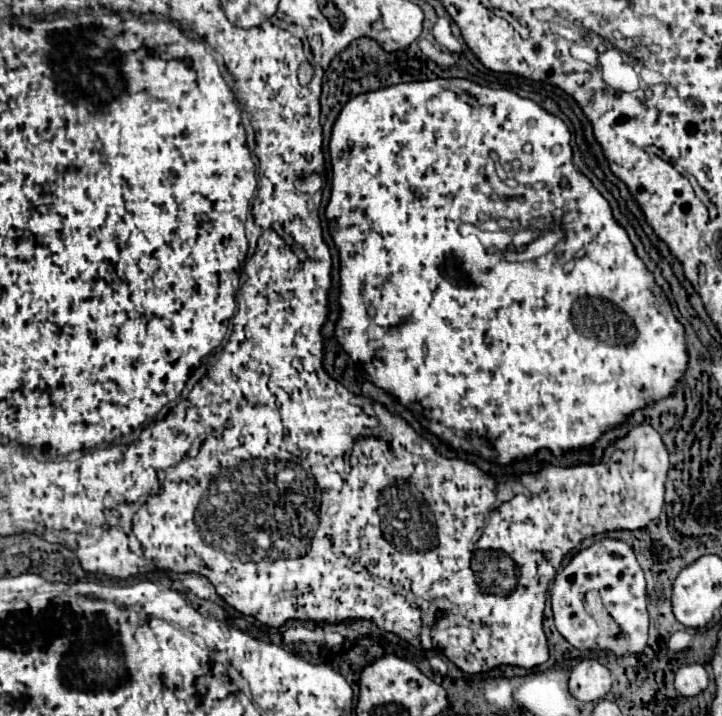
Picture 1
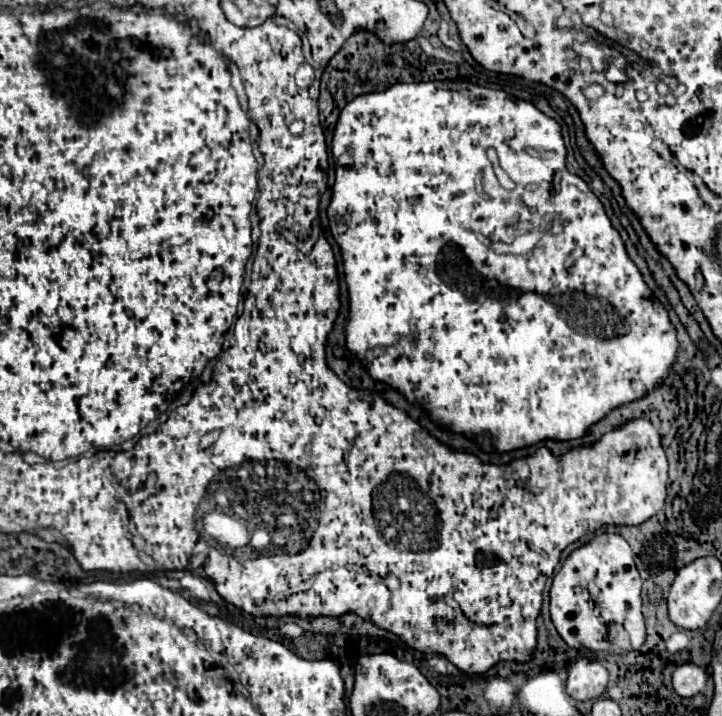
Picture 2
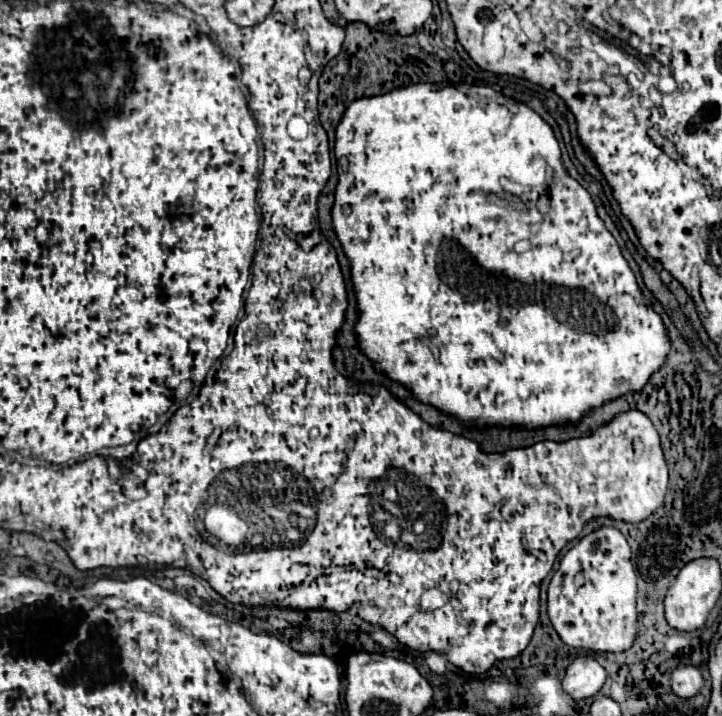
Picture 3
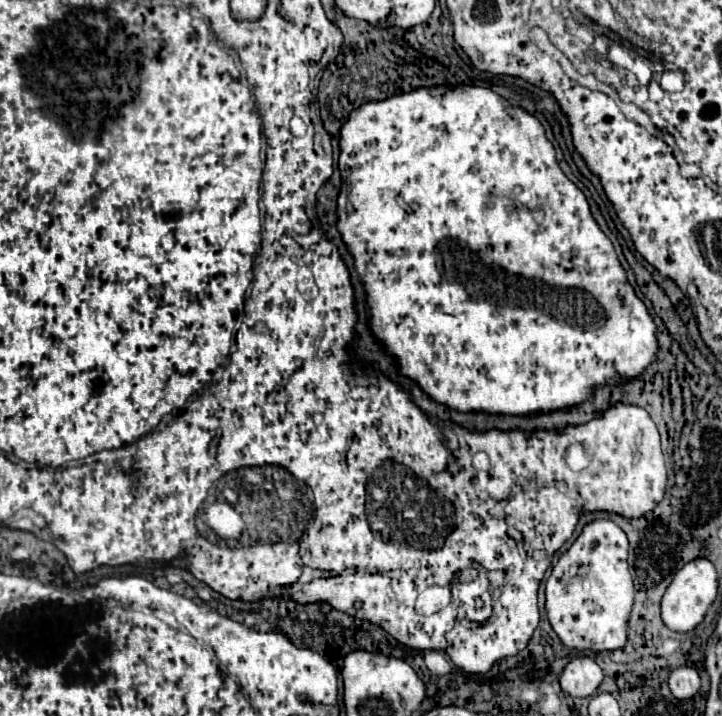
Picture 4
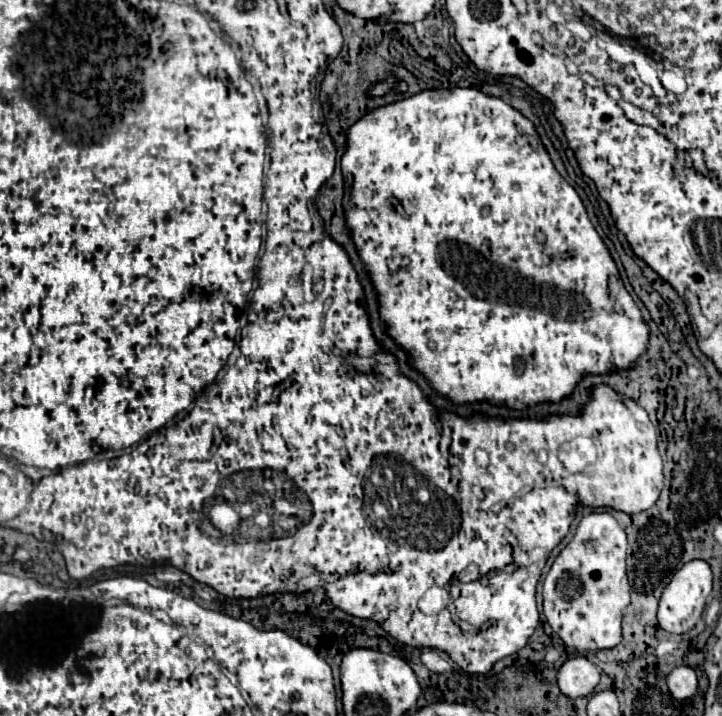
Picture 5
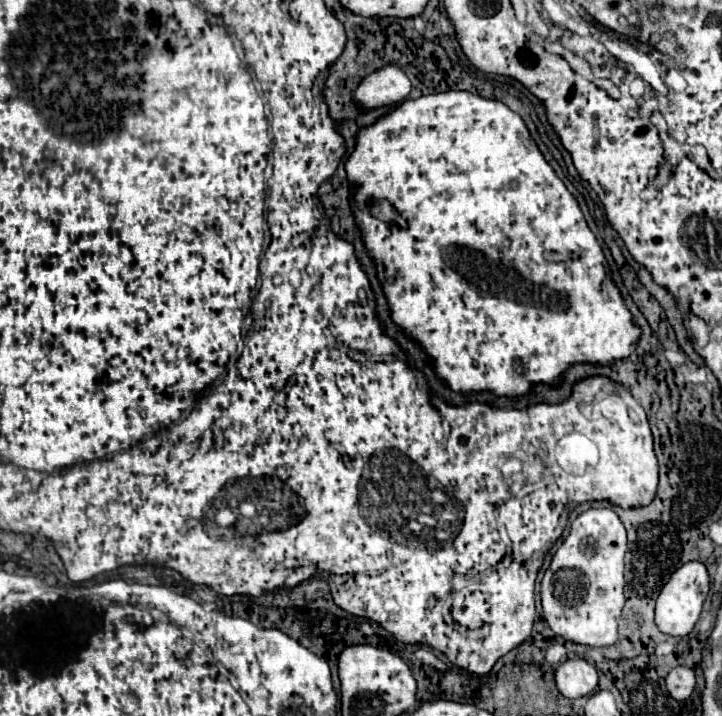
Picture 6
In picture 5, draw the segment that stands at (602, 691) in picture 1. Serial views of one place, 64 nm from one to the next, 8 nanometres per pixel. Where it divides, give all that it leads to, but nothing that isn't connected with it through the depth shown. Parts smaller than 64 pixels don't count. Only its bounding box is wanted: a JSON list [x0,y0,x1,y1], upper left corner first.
[558,656,600,698]

